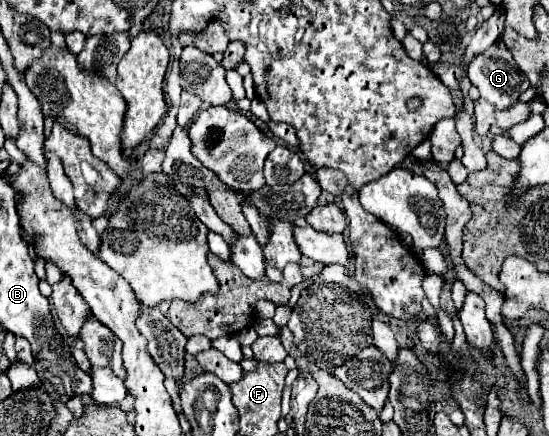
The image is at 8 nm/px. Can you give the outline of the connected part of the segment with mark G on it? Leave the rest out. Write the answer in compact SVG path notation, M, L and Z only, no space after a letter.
M490 46L468 66L470 82L480 90L480 96L498 110L518 104L520 94L530 88L528 76L522 74L508 54L508 50Z

